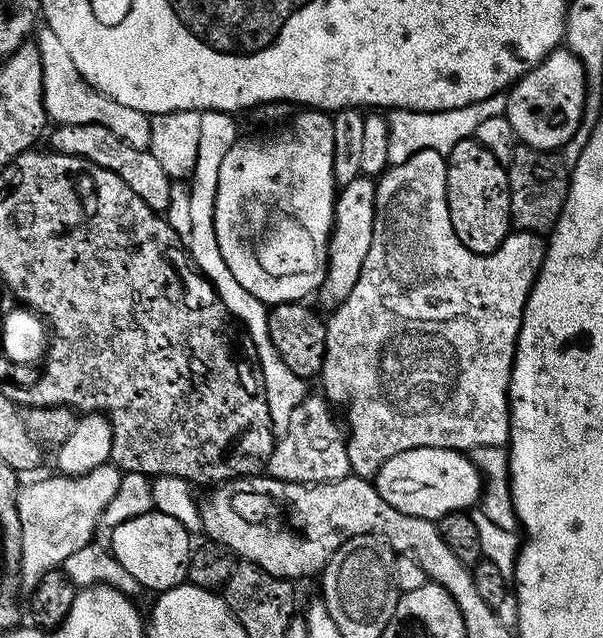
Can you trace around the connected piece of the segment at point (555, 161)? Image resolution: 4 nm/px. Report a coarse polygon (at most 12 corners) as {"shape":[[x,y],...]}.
{"shape":[[516,148],[506,168],[513,226],[551,234],[570,169],[555,152]]}

